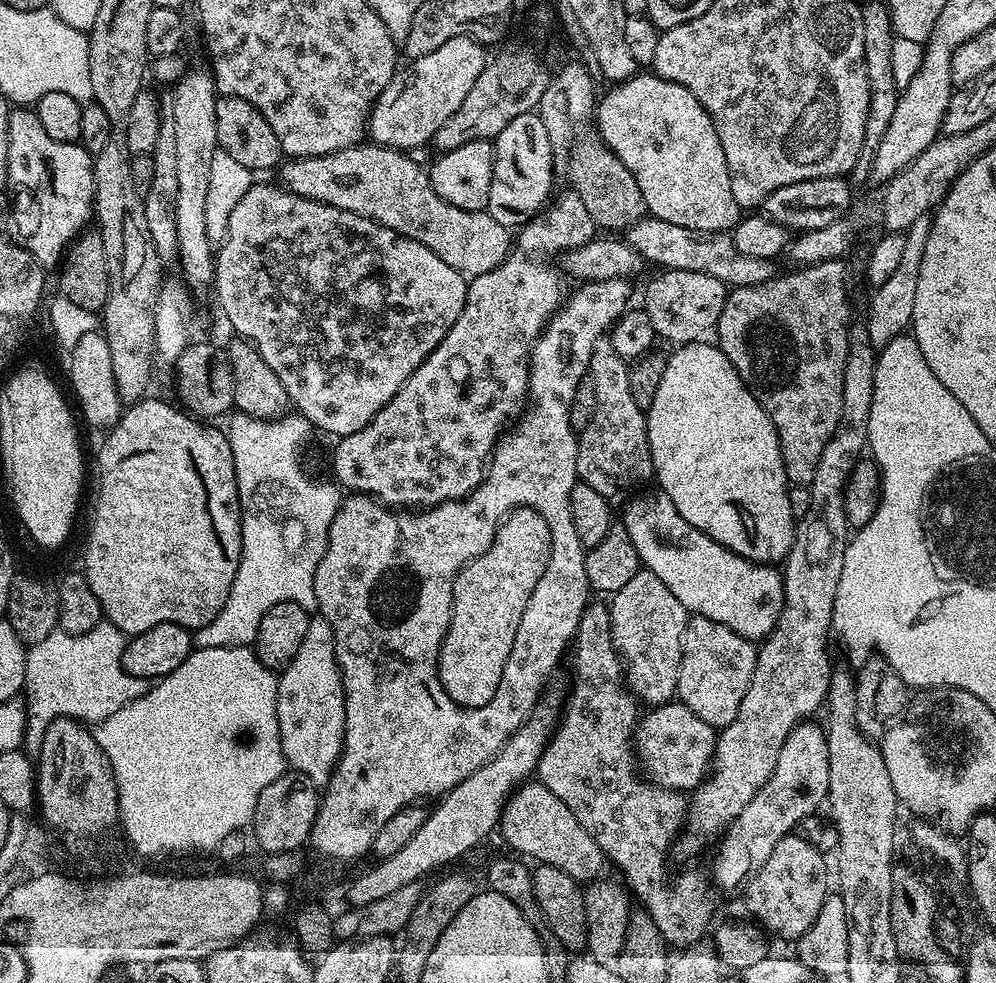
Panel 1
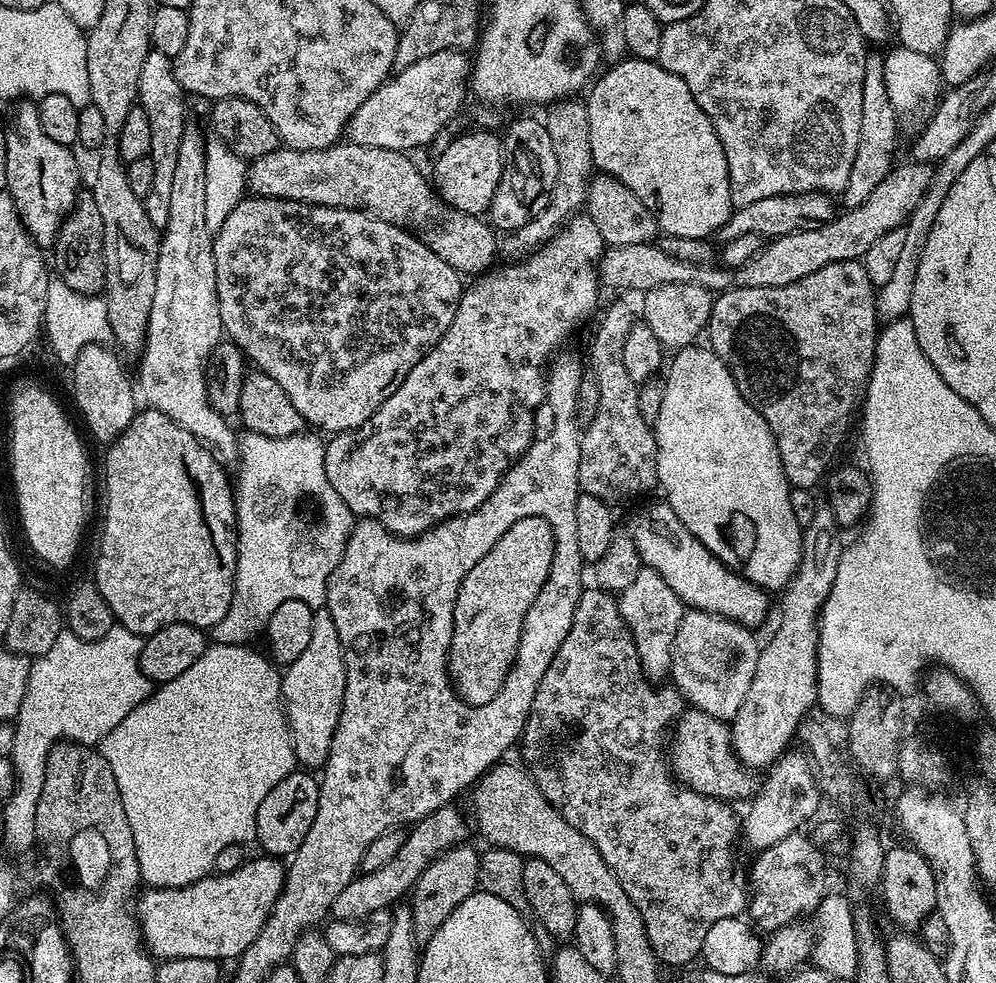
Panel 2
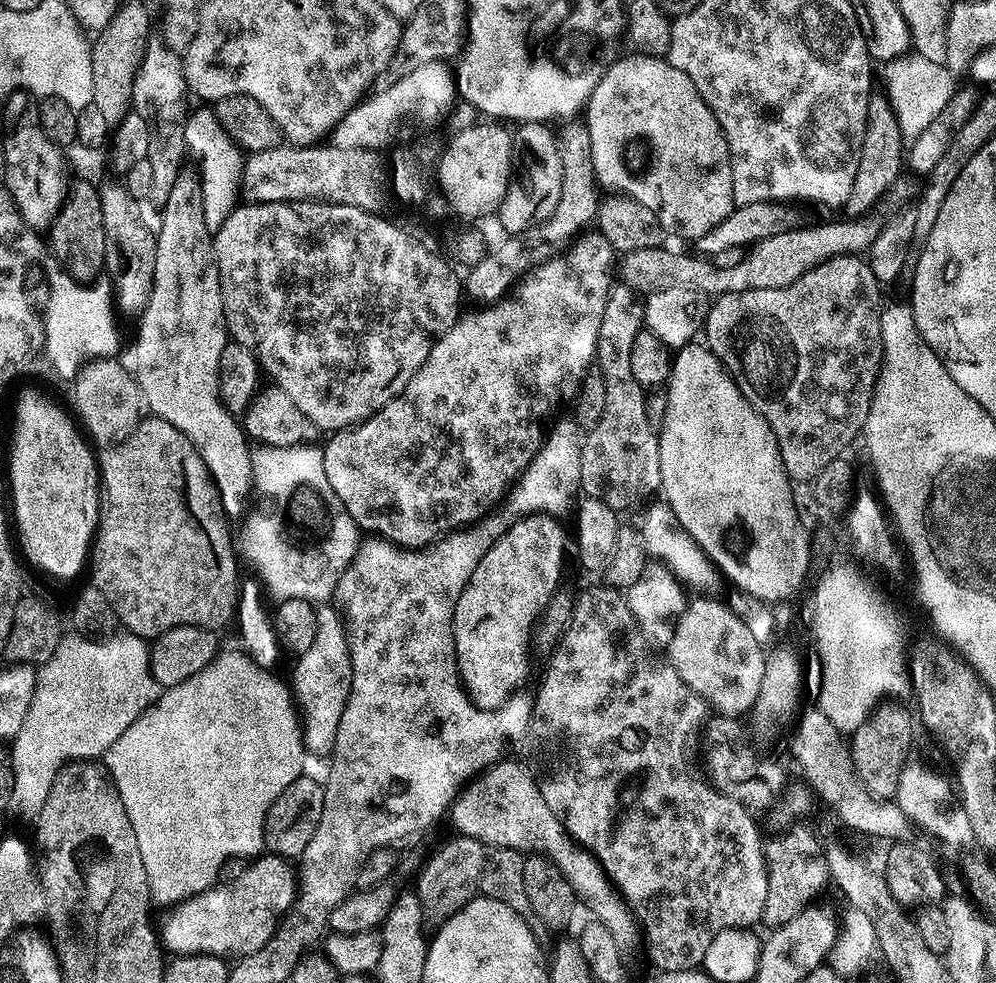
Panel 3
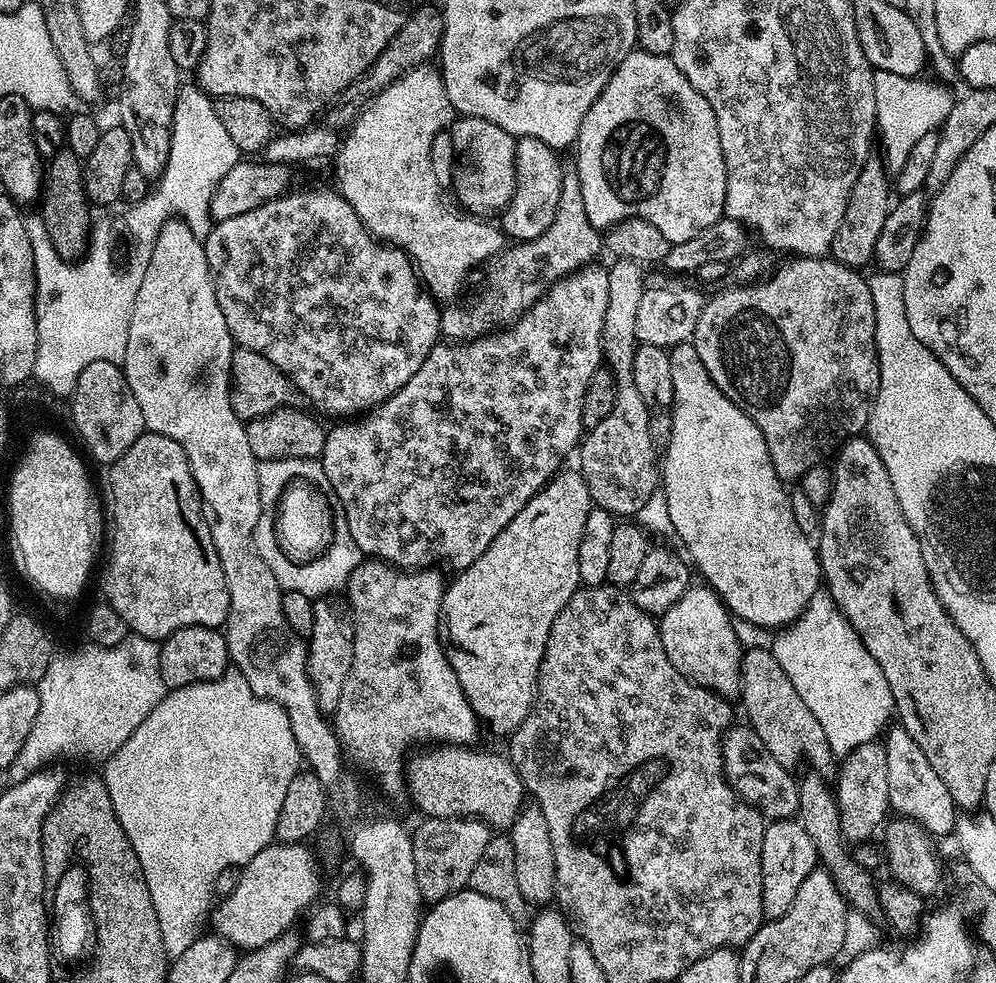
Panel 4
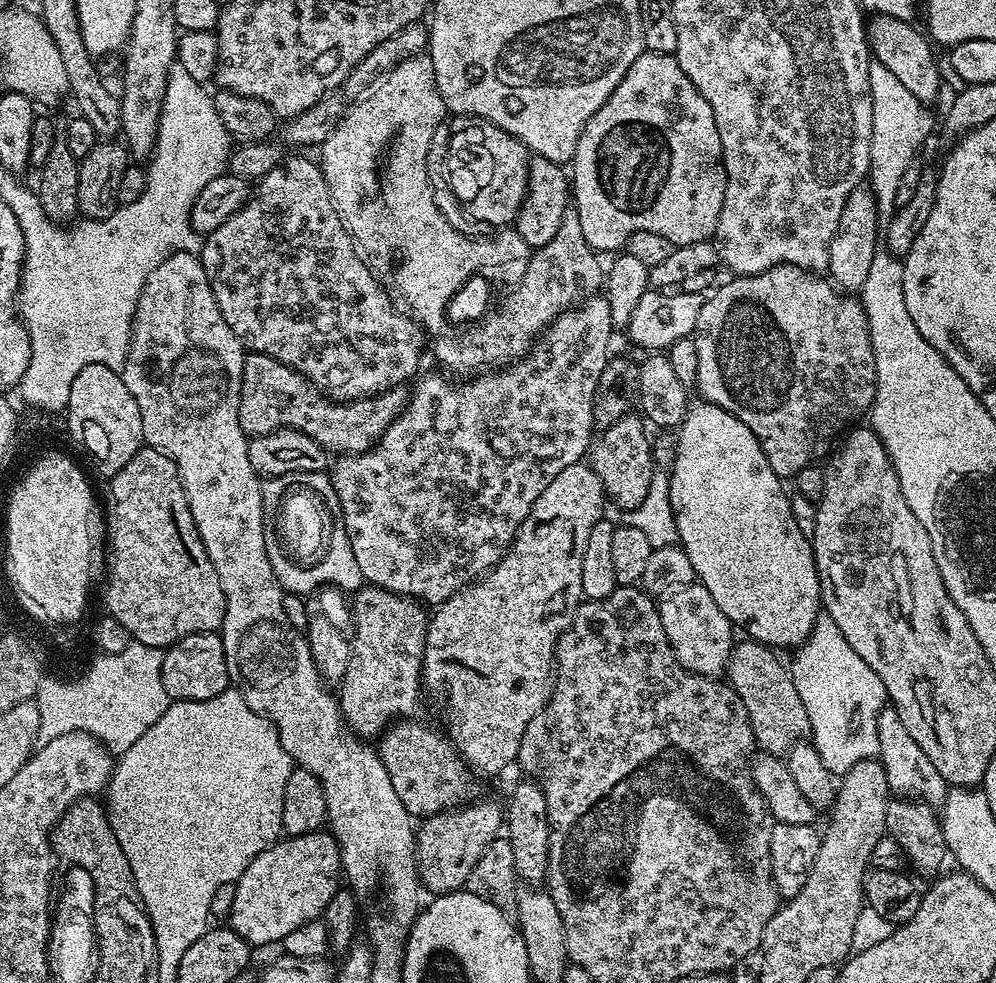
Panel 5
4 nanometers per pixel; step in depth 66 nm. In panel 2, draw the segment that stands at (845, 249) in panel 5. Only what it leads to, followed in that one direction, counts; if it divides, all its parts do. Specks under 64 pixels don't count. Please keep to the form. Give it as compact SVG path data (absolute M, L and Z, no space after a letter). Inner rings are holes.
M865 55L864 77L862 78L862 119L858 138L858 154L847 178L847 186L840 193L840 202L845 209L861 205L870 196L871 191L885 178L893 166L892 154L896 144L895 136L898 130L898 110L890 102L886 91L886 70L884 56Z

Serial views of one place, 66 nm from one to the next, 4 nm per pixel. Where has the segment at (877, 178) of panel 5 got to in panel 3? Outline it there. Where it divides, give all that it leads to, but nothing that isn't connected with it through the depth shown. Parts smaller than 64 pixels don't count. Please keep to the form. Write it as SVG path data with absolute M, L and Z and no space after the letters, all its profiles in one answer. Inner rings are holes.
M913 55L885 68L888 69L884 72L882 88L893 108L893 114L900 127L900 135L905 141L914 141L922 130L946 109L952 96L958 91L958 84L952 81L955 80L953 73L937 61L928 60L925 56Z

